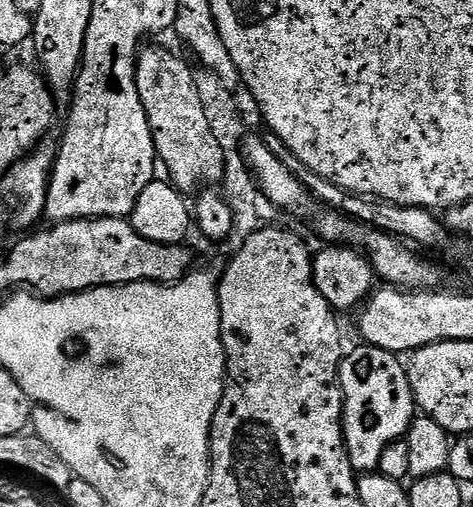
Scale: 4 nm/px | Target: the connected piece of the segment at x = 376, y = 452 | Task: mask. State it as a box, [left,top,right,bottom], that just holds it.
[341,344,415,472]

